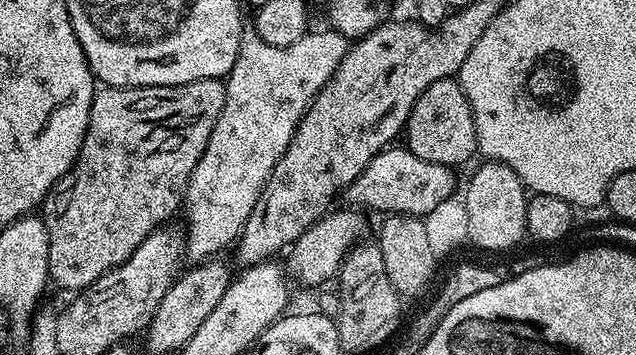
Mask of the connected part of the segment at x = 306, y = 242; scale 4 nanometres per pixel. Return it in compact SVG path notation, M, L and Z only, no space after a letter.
M333 209L325 214L292 243L286 254L286 274L293 283L296 281L304 286L320 286L331 278L333 281L340 273L340 263L343 262L345 254L365 237L364 229L367 228L368 222L364 218L367 217L359 209L343 209Z

